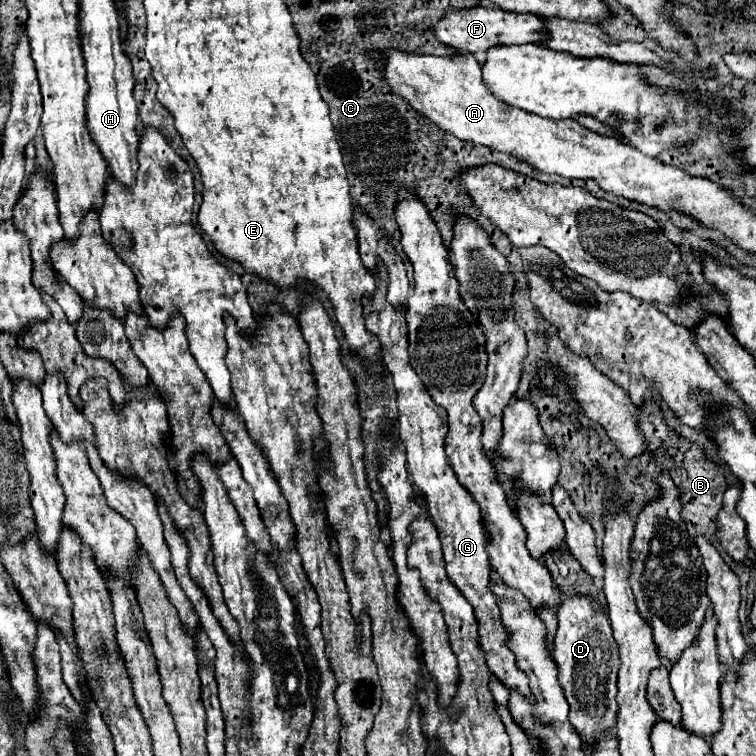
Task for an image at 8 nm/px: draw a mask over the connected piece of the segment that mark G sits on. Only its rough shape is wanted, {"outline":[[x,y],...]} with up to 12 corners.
{"outline":[[386,272],[366,328],[398,392],[412,484],[494,676],[534,702],[490,588],[488,532],[446,454],[446,412],[410,366]]}

